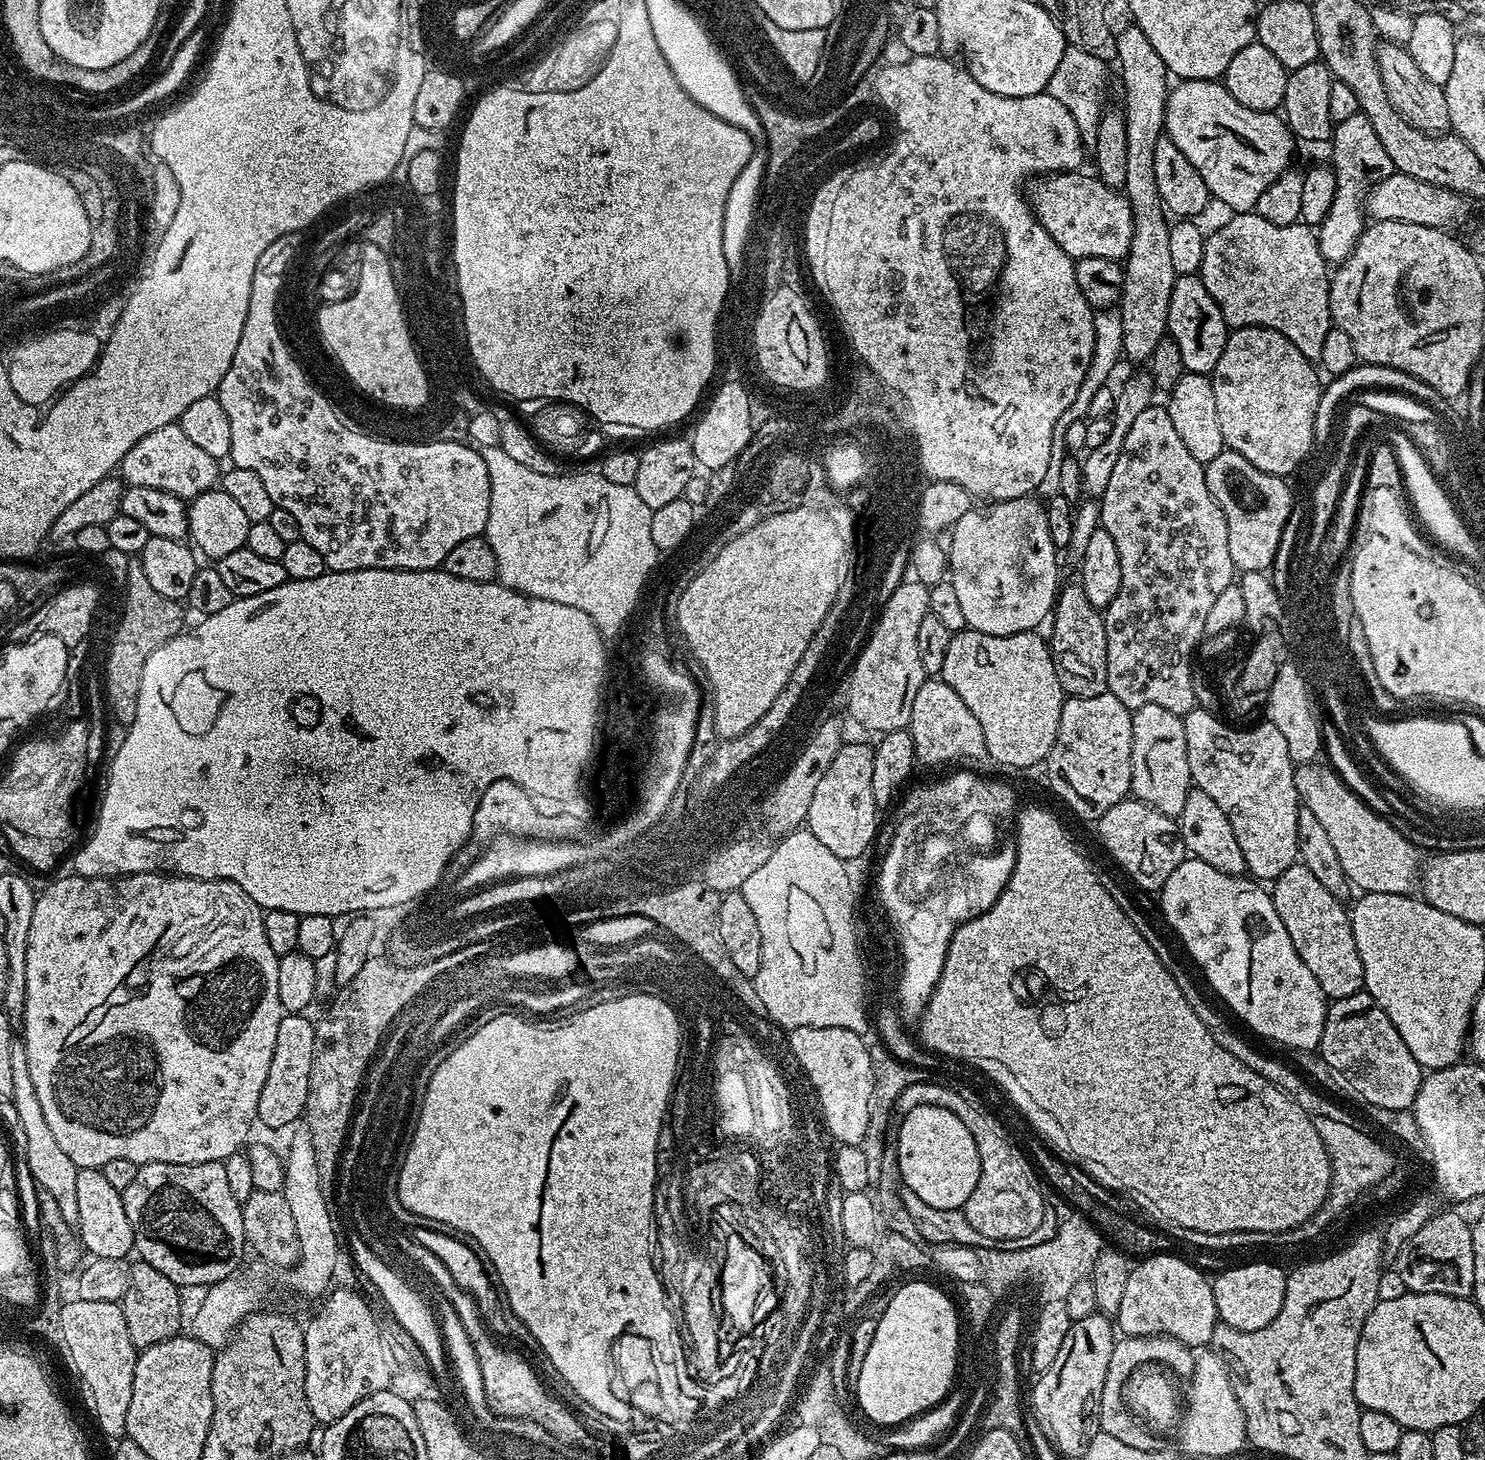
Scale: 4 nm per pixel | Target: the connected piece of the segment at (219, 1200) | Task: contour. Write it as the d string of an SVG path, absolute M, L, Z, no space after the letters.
M223 1162L142 1164L122 1195L134 1230L135 1255L162 1270L170 1282L203 1289L241 1271L240 1259L246 1253L242 1201L230 1190Z

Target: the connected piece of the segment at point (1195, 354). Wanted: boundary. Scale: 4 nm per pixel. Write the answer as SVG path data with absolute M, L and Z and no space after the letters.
M1177 275L1174 288L1170 290L1167 335L1178 342L1185 369L1210 374L1222 356L1229 331L1228 323L1222 318L1222 310L1218 310L1214 298L1210 298L1199 275Z

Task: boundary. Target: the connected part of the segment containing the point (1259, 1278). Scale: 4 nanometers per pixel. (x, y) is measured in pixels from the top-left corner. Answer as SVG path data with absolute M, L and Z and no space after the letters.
M1240 1264L1226 1269L1212 1280L1217 1317L1238 1330L1262 1330L1262 1326L1270 1326L1278 1318L1278 1310L1282 1310L1287 1281L1285 1269L1276 1264Z

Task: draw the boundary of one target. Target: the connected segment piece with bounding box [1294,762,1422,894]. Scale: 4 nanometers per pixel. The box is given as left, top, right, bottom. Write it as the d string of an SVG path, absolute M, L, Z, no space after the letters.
M1320 762L1295 765L1294 786L1300 795L1303 807L1309 808L1318 818L1327 837L1330 838L1334 851L1338 854L1344 875L1349 885L1360 887L1361 893L1377 892L1378 894L1408 894L1417 887L1422 867L1422 856L1416 853L1417 845L1408 836L1404 837L1388 820L1383 820L1374 809L1361 797L1358 797L1344 784L1344 780L1331 766L1323 768Z

